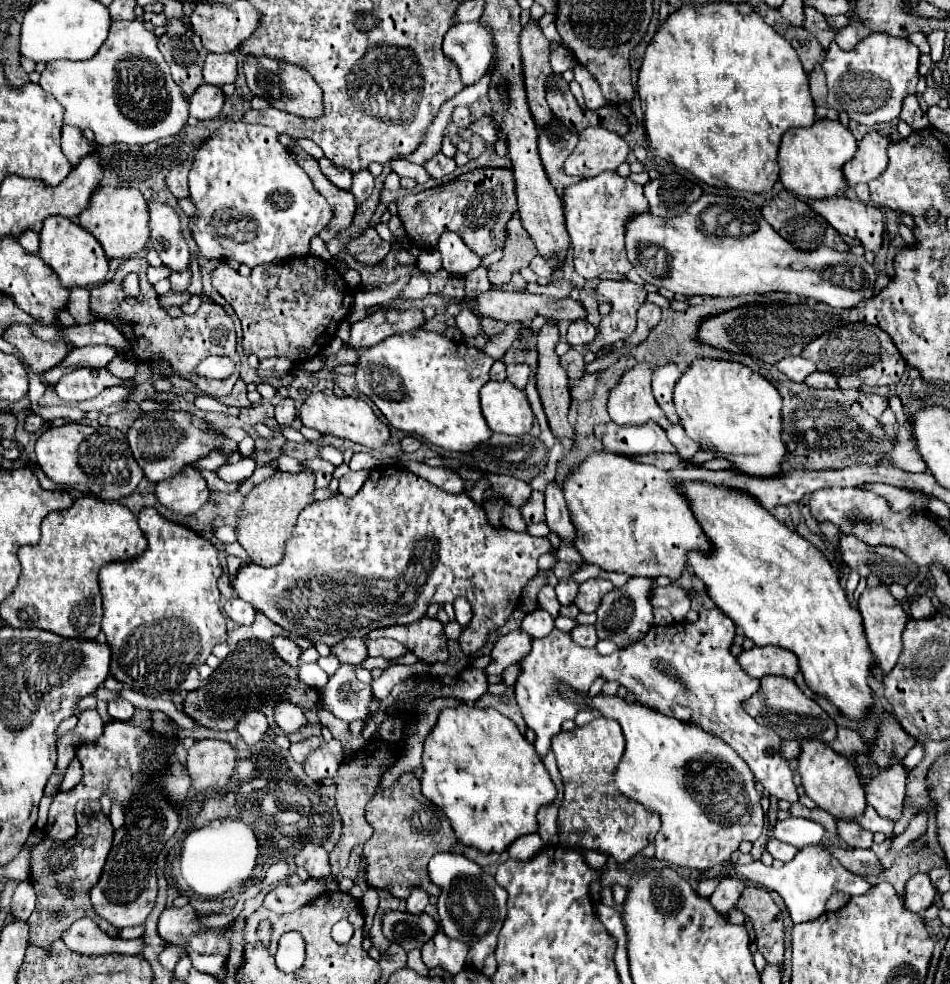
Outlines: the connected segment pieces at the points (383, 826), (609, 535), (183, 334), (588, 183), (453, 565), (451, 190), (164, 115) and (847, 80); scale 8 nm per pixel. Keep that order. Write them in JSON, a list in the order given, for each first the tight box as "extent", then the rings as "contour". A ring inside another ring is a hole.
[{"extent":[364,772,500,900],"contour":[[[404,772],[394,782],[394,786],[386,790],[380,788],[376,792],[376,796],[366,806],[366,820],[370,820],[374,828],[372,838],[366,840],[364,844],[364,854],[368,860],[366,880],[372,888],[386,890],[400,900],[406,900],[412,888],[424,888],[424,884],[428,882],[426,876],[428,860],[438,852],[464,854],[466,858],[476,860],[480,866],[500,862],[498,854],[484,854],[456,840],[450,822],[446,820],[444,814],[440,822],[440,810],[422,796],[420,780],[412,772]]]},{"extent":[564,452,712,582],"contour":[[[598,452],[576,466],[564,482],[564,496],[576,526],[576,550],[588,564],[630,576],[668,576],[676,582],[688,552],[710,552],[712,542],[694,518],[690,502],[670,472],[638,464],[610,452]]]},{"extent":[90,258,240,396],"contour":[[[144,258],[124,260],[118,266],[114,278],[110,282],[106,282],[106,296],[102,294],[100,286],[90,290],[92,292],[92,312],[100,320],[110,320],[114,326],[118,326],[128,336],[128,340],[130,340],[130,344],[126,348],[128,358],[136,358],[140,362],[150,362],[152,358],[166,360],[166,362],[172,364],[174,372],[180,378],[190,380],[198,390],[206,392],[208,396],[226,396],[226,394],[230,394],[234,382],[238,380],[238,370],[226,380],[206,380],[206,378],[194,374],[194,368],[204,358],[208,358],[212,354],[228,356],[236,364],[240,364],[240,356],[236,352],[236,332],[234,332],[232,318],[224,312],[224,308],[220,304],[214,304],[214,302],[204,302],[194,316],[170,318],[166,314],[166,310],[158,304],[156,290],[146,280],[146,268],[148,268],[148,262]],[[130,272],[138,274],[138,278],[140,278],[140,294],[136,298],[124,294],[124,290],[122,290],[122,278]],[[102,300],[106,300],[106,302],[102,302]]]},{"extent":[562,172,648,280],"contour":[[[604,172],[602,176],[580,180],[578,184],[564,188],[562,206],[566,230],[574,248],[574,268],[584,280],[594,280],[604,272],[626,274],[632,268],[624,250],[624,224],[632,214],[648,210],[640,184],[622,178],[618,172]]]},{"extent":[230,466,552,654],"contour":[[[378,466],[370,472],[368,480],[364,482],[364,486],[360,488],[360,492],[354,498],[346,498],[346,496],[338,494],[338,496],[328,498],[328,500],[316,500],[314,504],[304,508],[302,514],[298,516],[298,524],[294,528],[294,538],[286,546],[286,556],[280,564],[276,564],[272,568],[264,568],[264,566],[258,566],[258,564],[244,564],[236,572],[236,576],[230,580],[230,586],[236,592],[238,598],[252,604],[258,612],[268,616],[272,622],[276,622],[284,630],[288,630],[296,636],[308,638],[312,642],[324,642],[328,646],[334,646],[344,638],[364,638],[364,636],[368,636],[370,630],[376,630],[376,628],[386,628],[386,626],[394,626],[394,624],[412,624],[412,622],[426,616],[426,606],[428,604],[434,604],[434,602],[436,604],[446,604],[446,602],[454,602],[458,596],[464,596],[472,606],[474,618],[466,626],[466,632],[460,638],[460,646],[466,654],[476,654],[486,644],[488,634],[498,630],[500,626],[504,626],[508,616],[516,610],[516,606],[520,602],[522,588],[526,586],[526,582],[532,576],[538,574],[538,558],[542,554],[550,552],[550,548],[552,548],[552,544],[548,542],[548,538],[534,538],[526,532],[512,532],[512,530],[506,530],[506,528],[494,530],[486,520],[484,508],[474,504],[466,492],[462,492],[462,494],[444,492],[438,486],[430,484],[428,480],[424,480],[424,478],[412,474],[412,472],[406,472],[406,468],[402,468],[402,466]]]},{"extent":[398,168,516,256],"contour":[[[480,168],[458,176],[448,184],[440,184],[436,188],[404,194],[398,198],[398,216],[404,224],[406,236],[418,248],[436,248],[444,230],[456,232],[470,250],[478,256],[492,254],[492,250],[500,248],[506,240],[506,224],[516,212],[516,192],[514,192],[514,176],[508,168]]]},{"extent":[40,20,188,144],"contour":[[[120,20],[112,22],[106,44],[86,62],[54,60],[46,64],[40,86],[50,92],[64,108],[64,122],[78,126],[80,130],[90,128],[96,136],[96,144],[146,144],[170,134],[176,134],[174,128],[182,128],[188,120],[188,102],[178,90],[170,76],[170,68],[158,50],[158,36],[148,32],[140,20]]]},{"extent":[824,34,918,126],"contour":[[[870,34],[858,48],[840,50],[836,42],[830,44],[824,60],[824,72],[828,80],[828,108],[846,112],[852,120],[874,126],[878,122],[892,122],[900,116],[902,100],[914,94],[918,74],[918,48],[898,36],[890,34]]]}]

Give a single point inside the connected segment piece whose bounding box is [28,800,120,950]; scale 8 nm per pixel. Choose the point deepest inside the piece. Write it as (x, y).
(62, 874)

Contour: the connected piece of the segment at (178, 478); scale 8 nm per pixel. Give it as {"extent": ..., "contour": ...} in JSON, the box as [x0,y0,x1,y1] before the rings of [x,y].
{"extent":[156,466,204,516],"contour":[[[186,466],[176,476],[156,484],[158,502],[180,516],[192,516],[204,506],[204,478],[198,470]]]}

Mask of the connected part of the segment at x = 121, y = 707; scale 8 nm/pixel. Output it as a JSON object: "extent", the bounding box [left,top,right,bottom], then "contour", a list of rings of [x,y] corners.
{"extent":[108,698,134,722],"contour":[[[116,698],[116,700],[110,700],[108,702],[108,712],[114,720],[122,720],[122,722],[128,722],[132,716],[134,716],[134,706],[124,700],[124,698]]]}

